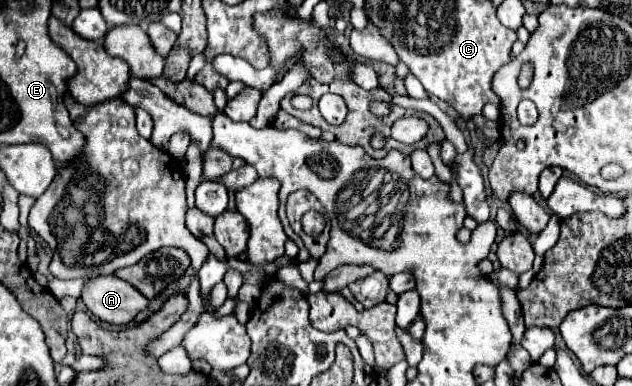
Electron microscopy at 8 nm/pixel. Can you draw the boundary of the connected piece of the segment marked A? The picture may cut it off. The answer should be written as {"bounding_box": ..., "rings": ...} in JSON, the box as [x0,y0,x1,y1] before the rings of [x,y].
{"bounding_box":[82,275,148,325],"rings":[[[116,275],[90,279],[84,285],[82,301],[88,311],[110,325],[128,325],[136,313],[148,307],[148,299]]]}

